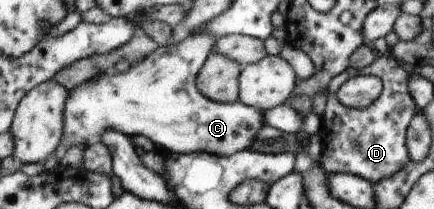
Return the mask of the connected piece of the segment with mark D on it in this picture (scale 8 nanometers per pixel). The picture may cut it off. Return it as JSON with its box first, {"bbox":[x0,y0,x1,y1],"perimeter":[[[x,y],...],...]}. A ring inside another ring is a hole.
{"bbox":[317,54,416,183],"perimeter":[[[386,54],[375,58],[371,65],[362,69],[347,66],[331,79],[325,110],[322,116],[321,152],[317,159],[323,172],[332,174],[350,174],[378,183],[393,176],[405,168],[411,158],[408,152],[408,129],[416,104],[406,88],[408,74],[396,64],[396,60],[386,58]],[[358,76],[374,76],[380,80],[380,95],[365,108],[349,108],[336,98],[336,91],[349,79]]]}

